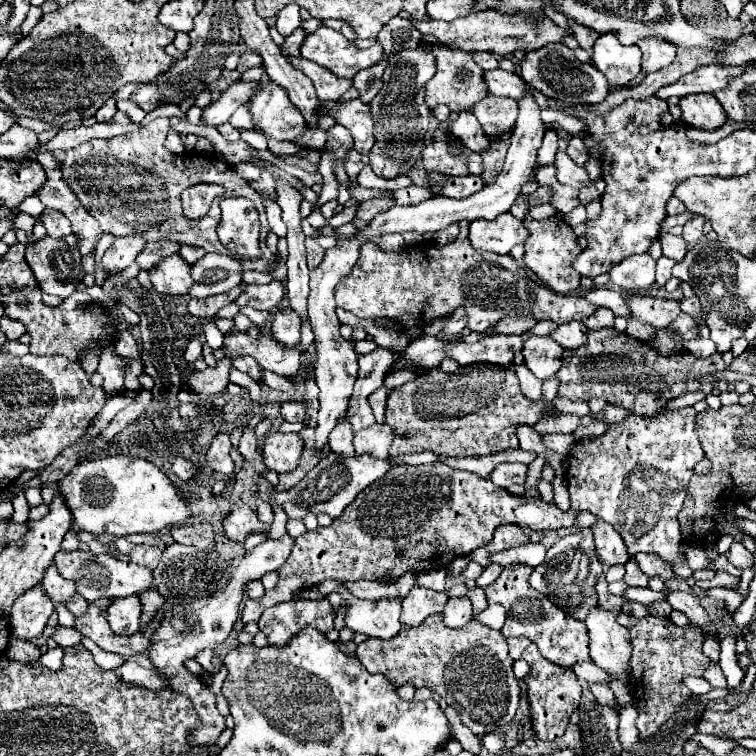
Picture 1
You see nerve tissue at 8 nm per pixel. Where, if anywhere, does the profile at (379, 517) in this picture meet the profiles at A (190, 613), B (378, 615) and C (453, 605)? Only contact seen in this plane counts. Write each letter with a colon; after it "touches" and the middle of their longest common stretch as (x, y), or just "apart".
A: touches (288, 556)
B: touches (327, 579)
C: apart

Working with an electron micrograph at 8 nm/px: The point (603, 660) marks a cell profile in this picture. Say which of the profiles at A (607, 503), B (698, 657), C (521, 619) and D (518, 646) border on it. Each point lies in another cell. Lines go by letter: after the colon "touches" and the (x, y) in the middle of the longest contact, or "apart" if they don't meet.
A: apart
B: touches (630, 642)
C: touches (589, 639)
D: apart

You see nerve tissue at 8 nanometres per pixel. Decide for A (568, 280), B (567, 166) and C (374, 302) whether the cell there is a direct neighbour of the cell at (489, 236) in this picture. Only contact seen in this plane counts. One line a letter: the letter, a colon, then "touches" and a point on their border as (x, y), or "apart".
A: touches (527, 230)
B: apart
C: touches (481, 250)

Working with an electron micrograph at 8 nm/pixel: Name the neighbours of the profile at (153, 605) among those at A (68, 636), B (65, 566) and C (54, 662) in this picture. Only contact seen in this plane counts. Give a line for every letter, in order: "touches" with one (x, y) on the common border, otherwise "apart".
A: apart
B: touches (145, 589)
C: apart

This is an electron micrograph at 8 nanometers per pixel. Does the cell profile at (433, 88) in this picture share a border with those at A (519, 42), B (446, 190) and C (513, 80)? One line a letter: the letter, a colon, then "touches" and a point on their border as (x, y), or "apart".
A: touches (457, 50)
B: apart
C: touches (484, 82)

